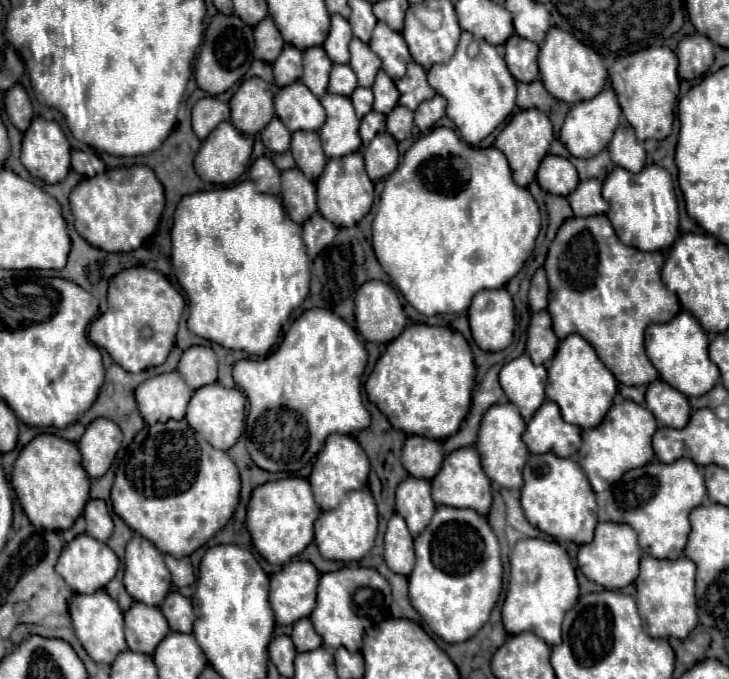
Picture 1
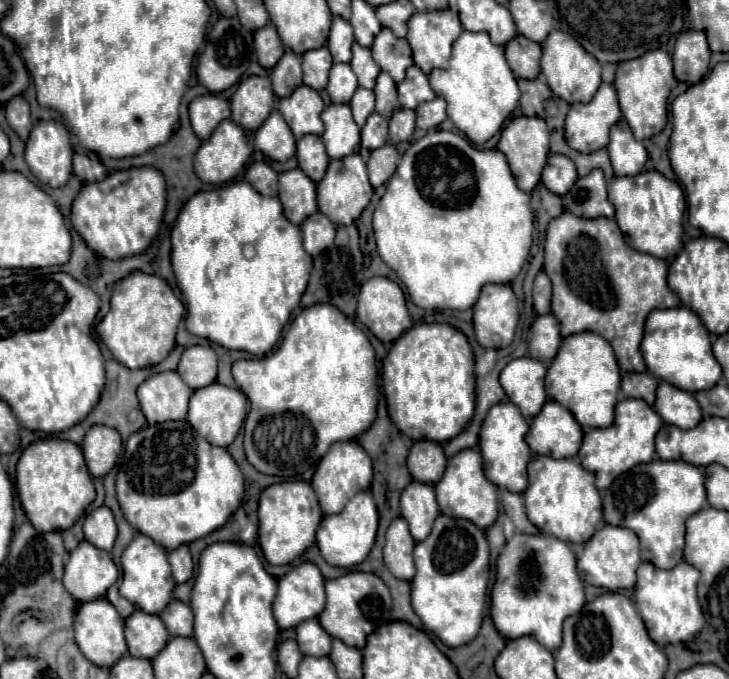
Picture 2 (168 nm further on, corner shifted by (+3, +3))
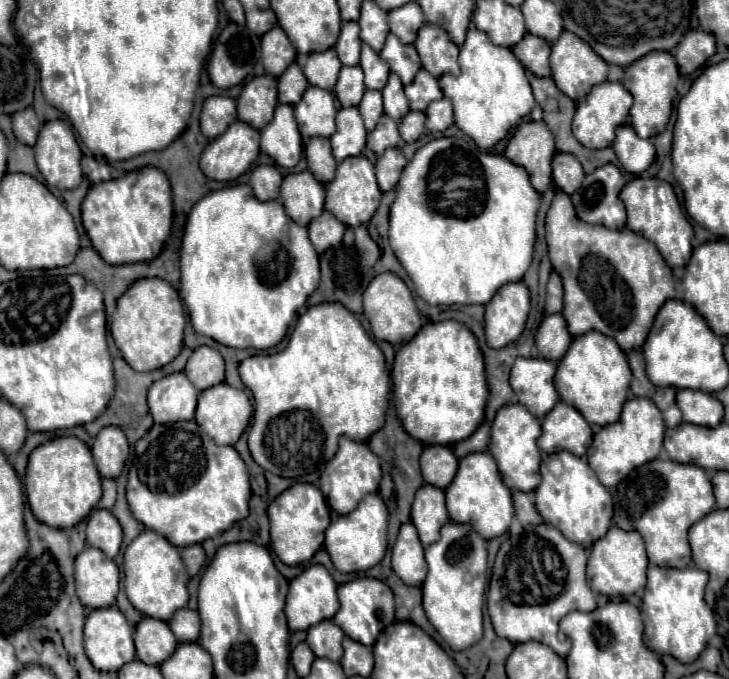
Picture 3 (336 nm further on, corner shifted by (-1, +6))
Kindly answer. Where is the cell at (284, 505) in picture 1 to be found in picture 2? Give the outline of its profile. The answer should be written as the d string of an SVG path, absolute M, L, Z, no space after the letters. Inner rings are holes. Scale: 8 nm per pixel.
M279 482L261 492L259 498L259 546L269 564L289 564L299 558L313 542L321 522L321 508L307 482Z

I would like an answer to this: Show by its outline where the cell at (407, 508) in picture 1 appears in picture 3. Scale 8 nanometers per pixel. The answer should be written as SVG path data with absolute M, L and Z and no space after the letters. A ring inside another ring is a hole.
M423 485L417 491L411 509L411 523L417 527L419 539L425 547L439 541L439 531L443 523L449 523L443 489Z

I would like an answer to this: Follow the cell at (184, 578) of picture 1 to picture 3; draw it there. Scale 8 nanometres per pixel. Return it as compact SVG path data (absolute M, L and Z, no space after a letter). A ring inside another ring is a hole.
M191 545L191 547L185 547L181 549L181 559L187 567L187 573L193 577L199 573L199 569L203 567L205 563L205 551L201 545Z

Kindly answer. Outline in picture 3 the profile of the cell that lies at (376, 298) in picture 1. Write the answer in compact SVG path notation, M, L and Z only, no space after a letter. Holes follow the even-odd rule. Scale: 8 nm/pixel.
M381 273L367 285L363 293L363 309L365 309L365 317L371 323L371 331L375 339L389 341L391 345L403 345L411 341L423 325L423 319L417 311L411 289L395 273Z

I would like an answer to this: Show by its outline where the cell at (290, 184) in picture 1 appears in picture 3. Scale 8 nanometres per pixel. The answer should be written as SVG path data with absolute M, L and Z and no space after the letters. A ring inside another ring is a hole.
M309 171L291 173L283 179L281 199L287 215L295 223L307 225L323 213L325 189Z

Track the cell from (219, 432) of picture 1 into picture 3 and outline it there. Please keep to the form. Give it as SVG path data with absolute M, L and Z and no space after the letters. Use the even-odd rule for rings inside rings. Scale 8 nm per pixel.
M219 383L199 395L195 421L215 439L215 443L235 445L247 429L251 415L253 407L245 391Z

